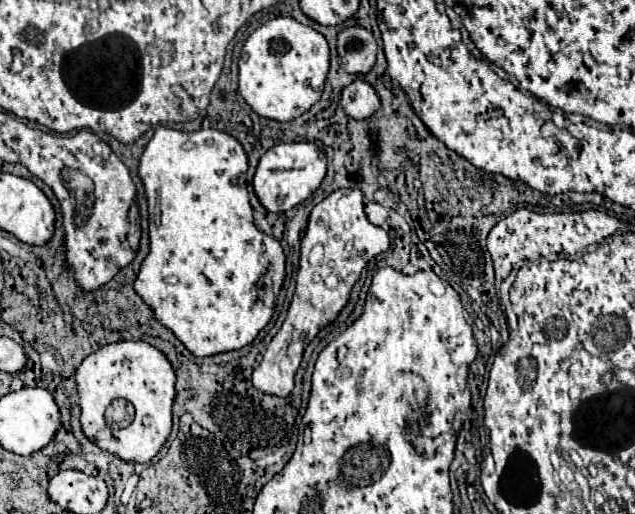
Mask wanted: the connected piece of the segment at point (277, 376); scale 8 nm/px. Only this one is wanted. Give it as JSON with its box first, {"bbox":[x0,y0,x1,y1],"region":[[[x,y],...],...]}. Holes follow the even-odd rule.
{"bbox":[251,189,389,397],"region":[[[337,189],[313,207],[305,237],[301,239],[301,263],[295,295],[281,329],[271,339],[263,353],[263,361],[253,371],[251,381],[255,389],[277,397],[287,397],[293,391],[293,377],[299,369],[305,347],[321,329],[337,319],[367,261],[389,249],[387,231],[369,223],[363,207],[363,193],[359,189]],[[317,243],[323,243],[323,259],[317,265],[311,265],[309,255]]]}

